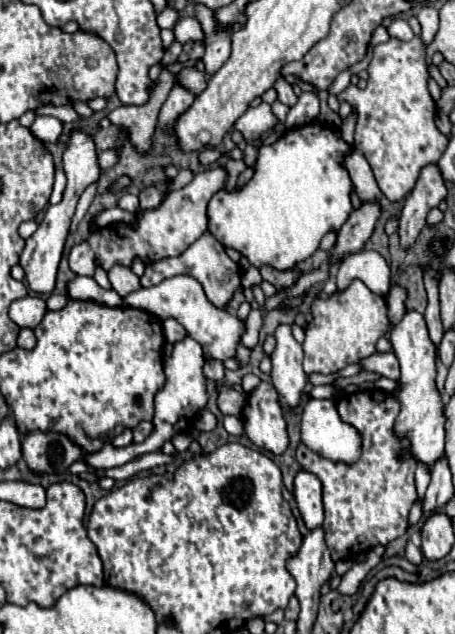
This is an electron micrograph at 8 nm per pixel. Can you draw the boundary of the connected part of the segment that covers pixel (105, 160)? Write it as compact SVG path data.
M112 148L106 150L106 152L102 152L102 154L98 156L98 166L100 166L100 170L112 168L116 162L118 162L118 156L116 156L116 152L114 152Z

